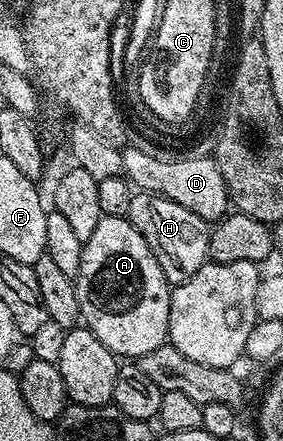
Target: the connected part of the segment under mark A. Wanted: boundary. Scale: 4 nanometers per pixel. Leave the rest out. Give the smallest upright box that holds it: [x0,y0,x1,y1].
[75,216,171,358]

